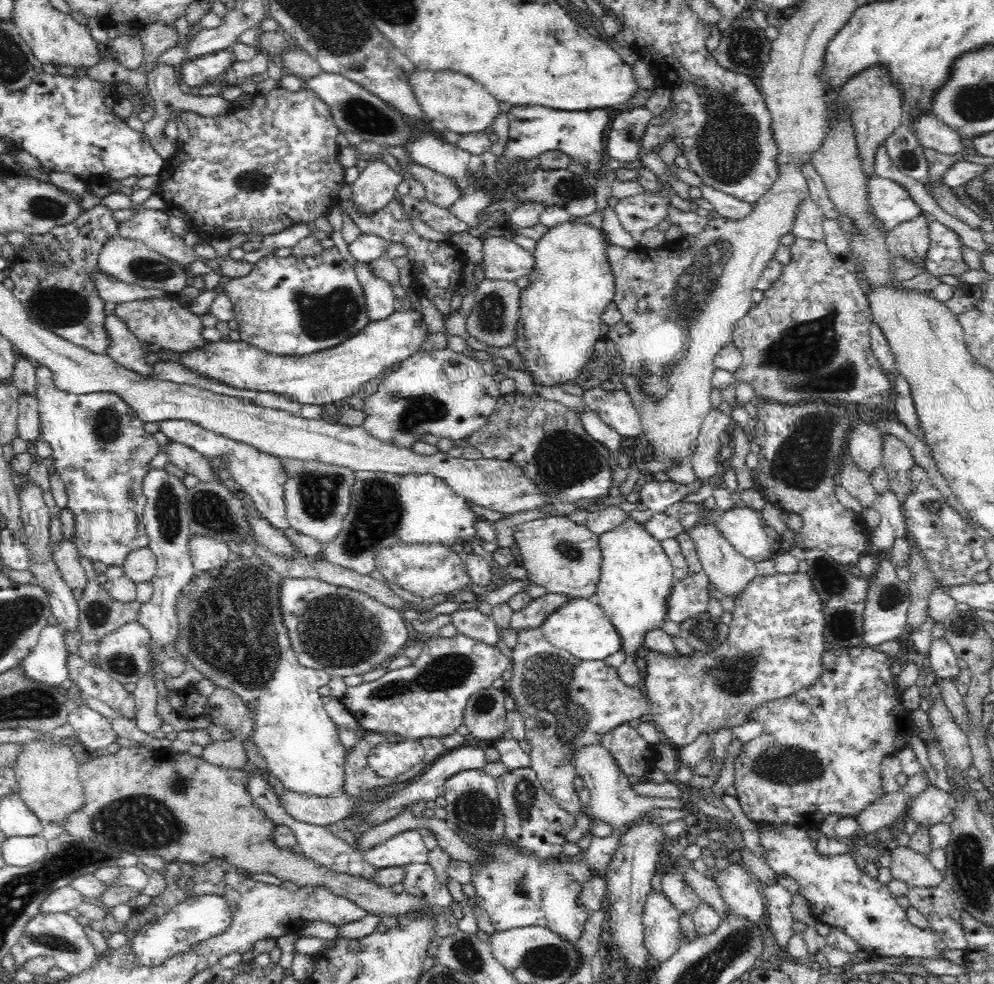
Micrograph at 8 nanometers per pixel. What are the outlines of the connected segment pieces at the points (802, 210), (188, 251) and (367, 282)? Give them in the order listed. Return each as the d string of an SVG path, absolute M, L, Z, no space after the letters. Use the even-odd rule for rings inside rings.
M806 198L798 206L792 233L798 238L824 242L824 229L822 224L824 219L822 209L814 201Z
M136 208L129 220L118 223L118 232L122 238L140 240L162 256L177 262L188 269L198 257L194 247L188 247L182 236L170 231L166 210Z
M357 262L353 266L364 289L364 297L366 297L369 322L378 322L386 316L394 314L394 301L397 299L391 284L388 284L383 278L376 278L372 274L369 264Z

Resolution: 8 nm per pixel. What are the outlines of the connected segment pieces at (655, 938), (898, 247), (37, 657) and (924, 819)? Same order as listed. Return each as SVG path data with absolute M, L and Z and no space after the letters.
M650 890L644 904L642 924L645 947L656 962L666 962L681 945L678 941L680 917L681 914L662 891Z
M925 214L898 224L885 234L885 245L893 258L903 258L915 264L925 264L930 246L930 218Z
M46 625L36 646L21 660L20 667L26 677L60 687L68 678L68 655L63 630L59 626Z
M929 787L925 792L918 795L908 806L908 813L918 826L930 828L934 823L942 823L953 809L949 804L951 794L943 792L940 788Z

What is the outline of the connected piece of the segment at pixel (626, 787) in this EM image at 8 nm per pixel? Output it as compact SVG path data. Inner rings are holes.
M601 743L578 747L573 754L572 762L575 766L576 775L584 779L585 787L591 794L587 806L588 813L590 816L608 823L610 828L614 830L642 817L654 807L687 810L690 806L686 797L668 798L658 796L658 798L650 798L649 796L638 795L633 789L634 780L622 774L616 760L612 758L610 752Z

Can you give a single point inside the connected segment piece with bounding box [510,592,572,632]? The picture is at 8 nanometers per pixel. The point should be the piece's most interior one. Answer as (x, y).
(531, 616)

